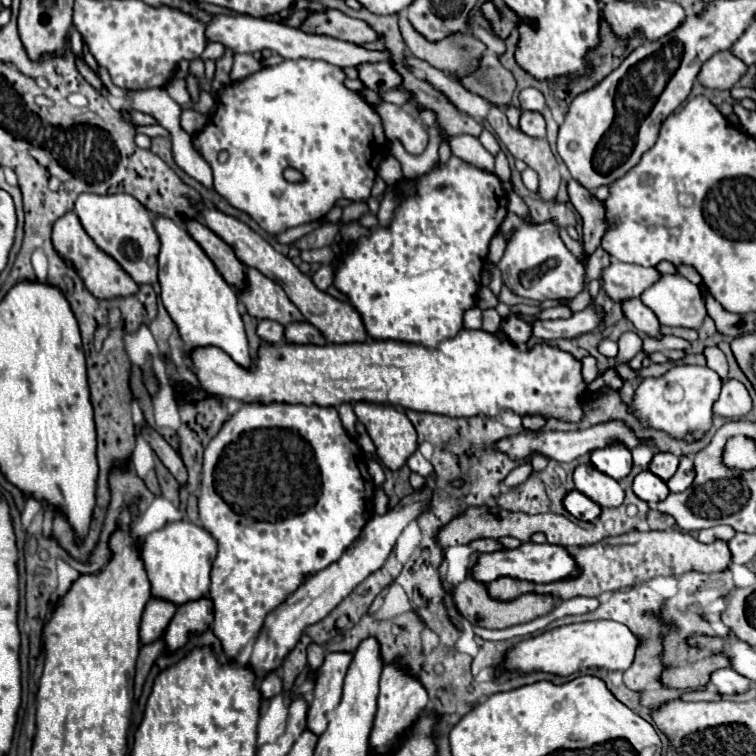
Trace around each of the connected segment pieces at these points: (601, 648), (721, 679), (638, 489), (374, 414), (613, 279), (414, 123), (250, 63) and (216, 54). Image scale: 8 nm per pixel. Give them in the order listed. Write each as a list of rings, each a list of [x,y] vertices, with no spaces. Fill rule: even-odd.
[[[596,620],[596,622],[580,622],[560,626],[528,640],[516,644],[504,660],[504,670],[518,670],[518,672],[554,672],[554,674],[574,674],[580,668],[606,668],[606,670],[628,670],[634,662],[636,648],[640,646],[638,636],[620,622],[614,620]]]
[[[732,668],[716,670],[716,672],[712,674],[710,682],[716,686],[716,690],[718,690],[720,694],[728,694],[728,696],[748,692],[750,686],[752,686],[752,682],[750,682],[746,676],[740,676],[738,672],[732,672]]]
[[[646,470],[646,472],[640,472],[640,474],[634,478],[632,490],[634,490],[634,494],[636,494],[638,498],[642,498],[642,500],[648,502],[648,504],[656,504],[656,502],[664,500],[664,498],[670,494],[666,482],[660,480],[656,474],[648,472],[648,470]]]
[[[356,402],[354,404],[354,414],[358,420],[366,426],[374,446],[376,446],[376,456],[382,460],[382,464],[390,470],[398,470],[406,464],[406,458],[418,448],[416,442],[416,430],[412,422],[408,420],[404,410],[398,410],[394,406],[382,406],[382,404],[370,404],[370,402]]]
[[[612,262],[604,272],[604,290],[610,298],[622,302],[626,298],[640,296],[646,288],[656,284],[656,280],[662,274],[656,268],[644,268],[638,264],[624,264],[624,262]]]
[[[388,102],[374,104],[374,108],[382,118],[384,132],[390,142],[400,140],[402,146],[406,148],[406,152],[410,152],[414,156],[418,156],[426,150],[426,146],[428,146],[426,128],[406,108],[400,108],[400,106],[388,104]]]
[[[236,54],[234,56],[234,66],[230,70],[230,78],[232,80],[242,80],[254,72],[258,72],[262,66],[256,58],[252,58],[250,54]]]
[[[208,42],[206,44],[206,50],[202,52],[202,60],[218,60],[220,56],[224,54],[224,44],[220,44],[220,42]]]

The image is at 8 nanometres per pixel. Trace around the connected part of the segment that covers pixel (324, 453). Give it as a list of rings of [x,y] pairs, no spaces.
[[[244,404],[230,420],[224,422],[222,430],[210,440],[204,450],[204,464],[202,464],[202,484],[198,496],[200,520],[202,526],[216,538],[218,542],[218,556],[212,564],[212,586],[210,596],[214,600],[214,634],[222,640],[222,648],[230,658],[236,658],[238,652],[258,636],[262,622],[270,610],[282,604],[310,574],[326,568],[328,564],[336,562],[342,552],[358,538],[364,524],[374,514],[374,482],[366,470],[366,458],[362,448],[348,436],[344,430],[338,410],[336,408],[322,408],[322,406],[304,406],[304,404]]]

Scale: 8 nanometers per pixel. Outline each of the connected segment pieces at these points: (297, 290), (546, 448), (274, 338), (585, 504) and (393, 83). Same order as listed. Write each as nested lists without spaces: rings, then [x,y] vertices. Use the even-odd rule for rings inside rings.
[[[200,208],[202,212],[202,220],[208,228],[212,228],[212,232],[216,232],[238,256],[240,262],[244,262],[248,268],[256,268],[260,270],[264,276],[268,276],[270,280],[274,280],[276,284],[280,284],[288,298],[296,304],[296,308],[304,314],[304,318],[314,324],[328,342],[334,342],[334,344],[342,344],[342,342],[364,342],[368,338],[366,334],[366,328],[364,328],[364,322],[358,314],[358,310],[350,304],[350,302],[342,302],[342,300],[336,300],[332,298],[330,294],[318,290],[314,286],[314,282],[310,280],[310,276],[302,274],[288,256],[282,256],[280,252],[276,252],[260,234],[256,234],[252,228],[248,228],[244,222],[232,218],[232,216],[226,216],[222,212],[218,212],[216,208]]]
[[[608,420],[608,422],[602,422],[602,424],[594,424],[586,430],[574,430],[574,432],[520,432],[516,436],[506,436],[504,440],[498,440],[494,444],[494,450],[498,452],[504,452],[510,460],[526,460],[534,454],[542,454],[544,458],[548,460],[556,460],[556,462],[572,462],[574,458],[578,456],[584,456],[584,454],[590,454],[598,448],[606,448],[608,444],[624,444],[626,448],[636,448],[640,444],[644,444],[632,428],[628,428],[622,420]]]
[[[260,320],[256,332],[266,342],[284,342],[284,326],[274,320]]]
[[[570,490],[564,496],[562,504],[578,520],[594,520],[600,514],[600,506],[592,504],[592,500],[588,500],[588,496],[584,496],[582,492],[576,492],[576,490]]]
[[[376,62],[376,64],[360,64],[358,66],[360,80],[366,88],[376,90],[380,94],[400,86],[400,74],[392,68],[392,62]]]

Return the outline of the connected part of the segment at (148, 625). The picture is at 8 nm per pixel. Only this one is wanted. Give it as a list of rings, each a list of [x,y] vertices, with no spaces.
[[[150,598],[150,602],[144,608],[142,624],[140,624],[142,644],[156,640],[170,624],[174,612],[176,612],[176,604],[168,604],[168,600],[152,600]]]

